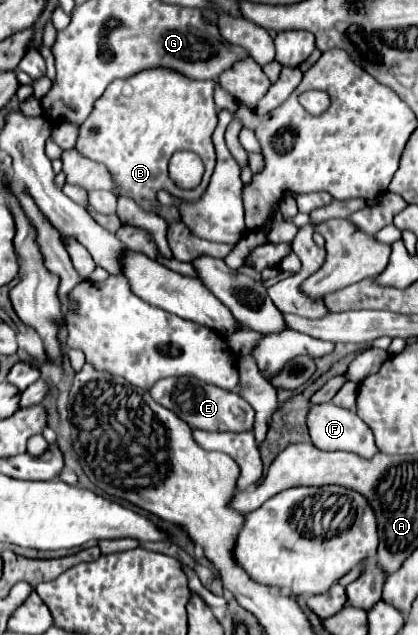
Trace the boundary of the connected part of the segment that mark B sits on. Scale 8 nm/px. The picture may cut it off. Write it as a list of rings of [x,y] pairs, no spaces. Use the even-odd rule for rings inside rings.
[[[148,69],[128,79],[116,79],[96,101],[94,111],[80,127],[76,149],[92,161],[104,163],[116,181],[116,197],[130,197],[148,211],[158,211],[166,221],[178,221],[176,207],[156,203],[156,191],[166,189],[180,199],[198,199],[208,187],[214,171],[216,153],[212,131],[216,127],[214,81],[192,81],[172,69]],[[176,151],[194,151],[200,155],[206,171],[198,187],[180,189],[168,175],[168,159]]]

